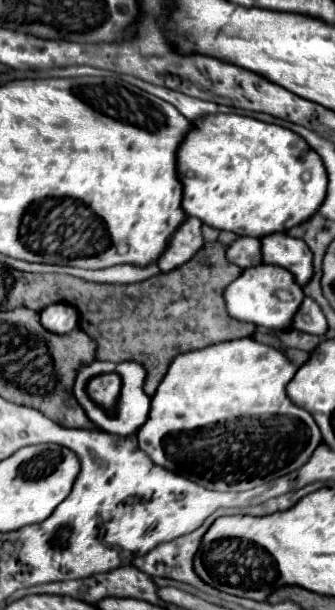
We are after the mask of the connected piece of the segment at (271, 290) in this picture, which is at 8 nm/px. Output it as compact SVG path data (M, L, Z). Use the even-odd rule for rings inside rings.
M260 264L254 268L248 268L242 272L242 276L238 276L232 284L228 284L228 288L224 290L224 298L226 298L226 308L230 316L236 316L236 320L244 320L244 322L252 322L258 328L266 328L272 332L284 332L292 328L294 316L304 300L304 292L302 288L296 284L296 280L292 278L290 272L286 272L280 266L270 266L270 264ZM286 290L290 292L290 300L280 300L278 292Z

